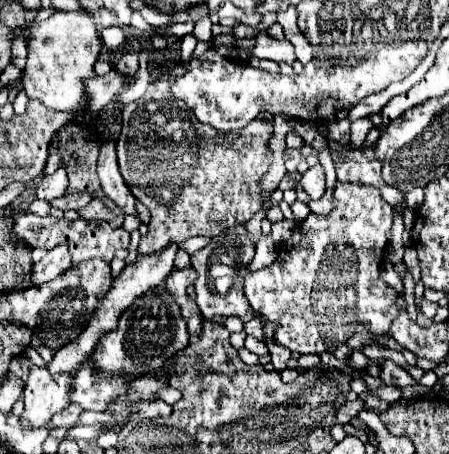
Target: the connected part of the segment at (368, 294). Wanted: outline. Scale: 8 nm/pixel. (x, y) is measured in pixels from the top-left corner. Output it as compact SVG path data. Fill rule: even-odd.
M337 181L333 211L329 215L311 213L301 225L295 227L289 241L281 245L279 257L273 265L245 277L243 291L251 307L263 313L267 319L281 323L275 333L275 341L279 345L297 353L319 355L329 351L335 357L349 361L355 349L361 351L361 347L367 343L379 345L379 337L389 337L389 323L393 323L399 311L399 295L379 277L379 267L385 257L391 223L393 209L387 201L383 201L379 189L361 183Z

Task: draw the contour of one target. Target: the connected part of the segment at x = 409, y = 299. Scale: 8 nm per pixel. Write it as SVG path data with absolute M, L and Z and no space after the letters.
M407 271L407 275L403 277L403 283L405 283L405 291L403 291L403 297L405 297L405 309L409 313L409 317L413 321L417 321L417 309L415 309L415 281L413 281L413 275L411 271Z

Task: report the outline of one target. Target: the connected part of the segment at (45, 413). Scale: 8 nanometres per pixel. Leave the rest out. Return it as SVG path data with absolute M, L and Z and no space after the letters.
M33 367L25 383L23 401L25 415L31 427L43 427L51 417L69 405L71 375L51 375L47 369Z

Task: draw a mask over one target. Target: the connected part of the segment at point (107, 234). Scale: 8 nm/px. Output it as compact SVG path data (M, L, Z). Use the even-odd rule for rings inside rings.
M25 213L25 215L19 215L15 219L13 235L31 249L53 249L55 245L67 245L71 251L71 257L73 257L73 261L71 261L73 265L95 259L95 257L111 263L117 249L129 247L129 233L123 227L113 229L107 221L95 221L95 219L91 219L91 221L87 221L87 219L67 221L67 219L55 219L51 215L37 217L37 215Z

